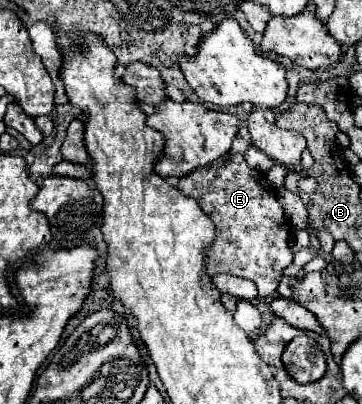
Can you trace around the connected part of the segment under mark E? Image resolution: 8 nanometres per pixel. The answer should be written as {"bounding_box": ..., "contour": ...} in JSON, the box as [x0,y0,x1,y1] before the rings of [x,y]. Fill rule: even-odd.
{"bounding_box":[179,153,293,297],"contour":[[[233,153],[223,165],[199,167],[179,181],[179,191],[195,199],[201,209],[213,219],[217,237],[207,249],[209,277],[229,273],[253,281],[259,297],[269,297],[277,291],[283,269],[291,265],[293,253],[289,249],[289,223],[283,207],[277,201],[275,189],[267,183],[265,175],[251,169],[245,155]]]}

